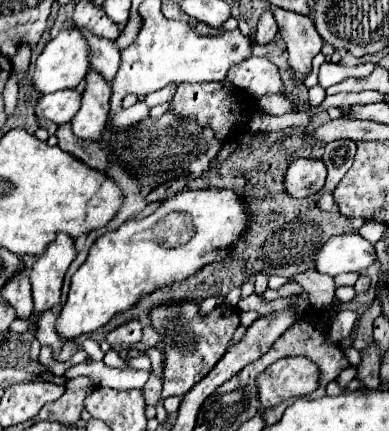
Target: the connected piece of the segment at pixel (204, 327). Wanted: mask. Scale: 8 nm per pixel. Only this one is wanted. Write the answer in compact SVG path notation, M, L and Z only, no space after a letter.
M178 302L158 306L150 312L152 326L160 332L166 344L166 362L164 362L164 390L162 400L168 396L186 394L196 382L200 382L214 364L224 356L232 334L240 324L240 314L234 306L220 304L206 318L198 316L198 306L192 302Z

